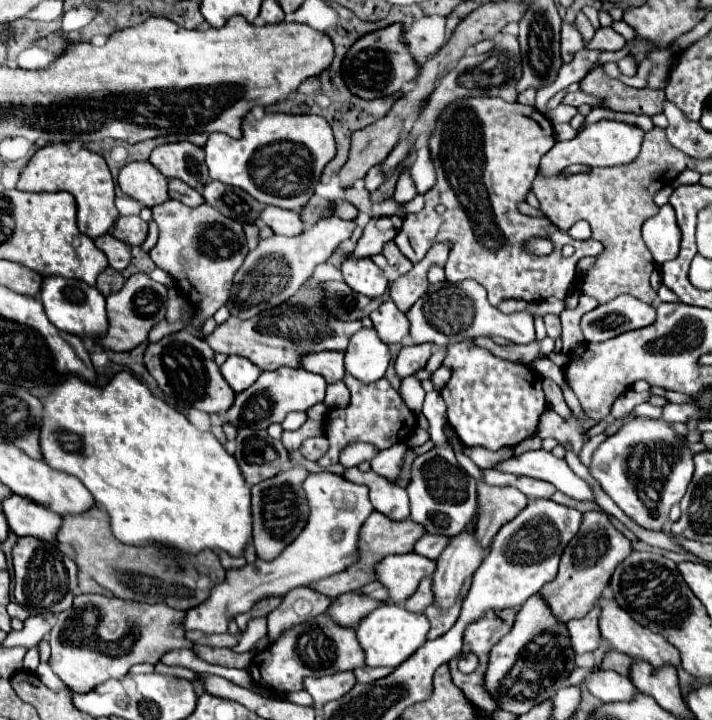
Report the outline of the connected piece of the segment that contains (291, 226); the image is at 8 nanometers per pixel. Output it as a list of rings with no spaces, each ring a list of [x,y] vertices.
[[[266,206],[262,212],[262,220],[282,236],[298,236],[304,232],[304,222],[298,212],[294,210],[282,210],[282,208],[272,208]]]

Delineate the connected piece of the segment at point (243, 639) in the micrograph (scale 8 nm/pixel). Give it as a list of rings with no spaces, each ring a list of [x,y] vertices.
[[[266,617],[254,618],[249,621],[246,632],[240,636],[240,642],[232,648],[234,652],[248,652],[252,650],[252,646],[266,636]]]

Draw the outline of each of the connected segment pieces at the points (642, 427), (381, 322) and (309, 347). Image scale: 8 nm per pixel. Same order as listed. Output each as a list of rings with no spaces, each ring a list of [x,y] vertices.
[[[632,420],[596,448],[588,470],[628,518],[646,530],[662,530],[668,526],[670,508],[682,500],[692,480],[692,458],[694,452],[680,440],[672,424],[664,420]]]
[[[386,300],[380,308],[376,308],[370,314],[374,328],[380,336],[380,340],[384,340],[386,344],[392,342],[402,342],[408,336],[408,320],[406,314],[402,314],[396,304],[392,304],[392,300]]]
[[[306,280],[290,300],[282,302],[276,308],[270,308],[250,320],[230,316],[224,324],[216,326],[214,334],[206,338],[206,342],[214,352],[248,358],[260,370],[278,370],[282,366],[302,368],[300,366],[302,354],[324,352],[324,350],[346,350],[350,336],[362,328],[360,322],[342,322],[334,316],[326,316],[326,312],[320,312],[320,302],[324,302],[322,284]]]

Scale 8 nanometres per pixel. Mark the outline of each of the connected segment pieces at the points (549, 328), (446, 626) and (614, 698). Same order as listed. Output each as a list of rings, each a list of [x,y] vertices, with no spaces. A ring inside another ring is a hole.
[[[544,316],[544,324],[546,324],[546,332],[550,338],[558,338],[560,336],[560,318],[558,316]]]
[[[468,578],[466,582],[464,582],[464,586],[462,586],[462,590],[460,590],[460,594],[458,594],[458,598],[456,598],[456,602],[450,606],[450,608],[440,608],[440,606],[436,606],[436,604],[430,604],[426,610],[424,610],[424,614],[428,616],[428,620],[430,620],[430,632],[426,634],[426,638],[428,640],[434,640],[434,638],[438,638],[438,636],[442,636],[442,634],[446,634],[454,624],[456,624],[456,620],[458,620],[458,616],[460,616],[460,608],[462,608],[462,602],[464,602],[464,596],[468,594],[468,588],[470,588],[470,582],[472,582],[472,578]]]
[[[592,670],[584,678],[584,684],[588,692],[602,702],[622,702],[638,694],[636,686],[626,676],[612,670]]]

